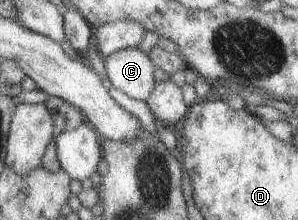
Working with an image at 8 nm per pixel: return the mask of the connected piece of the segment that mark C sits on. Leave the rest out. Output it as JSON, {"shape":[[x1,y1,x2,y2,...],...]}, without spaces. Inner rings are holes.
{"shape":[[125,48,108,56,105,69,111,86,145,103,158,83,155,80,156,66,151,57,138,48]]}

